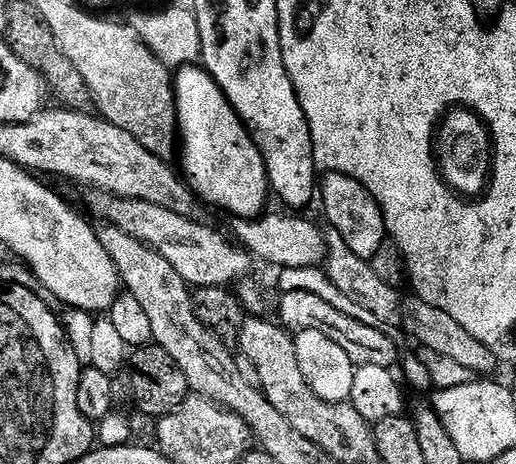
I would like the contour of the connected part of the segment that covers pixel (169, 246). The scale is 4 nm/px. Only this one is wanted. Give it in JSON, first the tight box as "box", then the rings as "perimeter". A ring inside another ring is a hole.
{"box":[85,189,251,288],"perimeter":[[[100,189],[90,190],[88,194],[85,203],[94,220],[101,219],[97,221],[123,229],[123,233],[135,237],[135,241],[143,241],[143,245],[155,249],[155,253],[164,257],[190,288],[229,287],[248,276],[245,274],[251,264],[249,252],[236,242],[228,243],[219,232],[197,223],[196,218],[188,219],[171,209],[163,209],[163,205],[151,205],[147,201],[118,199],[116,195]]]}

